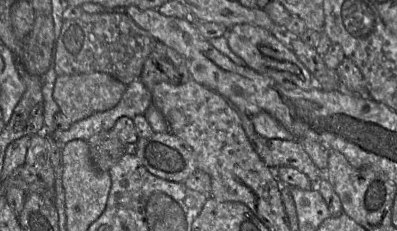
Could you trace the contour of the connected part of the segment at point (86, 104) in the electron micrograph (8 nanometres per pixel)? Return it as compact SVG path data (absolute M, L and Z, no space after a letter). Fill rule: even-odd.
M103 72L57 76L53 88L53 99L70 124L88 116L115 107L123 96L127 85Z

